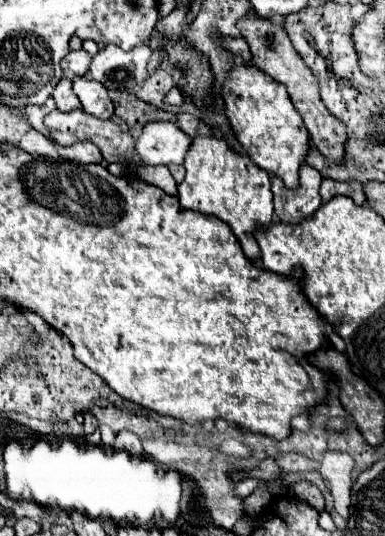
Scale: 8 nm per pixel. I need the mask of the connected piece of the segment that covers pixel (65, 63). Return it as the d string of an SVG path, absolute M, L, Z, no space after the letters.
M85 50L69 52L61 60L61 66L63 66L63 70L71 70L75 76L85 76L89 72L89 66L91 66L91 56Z

